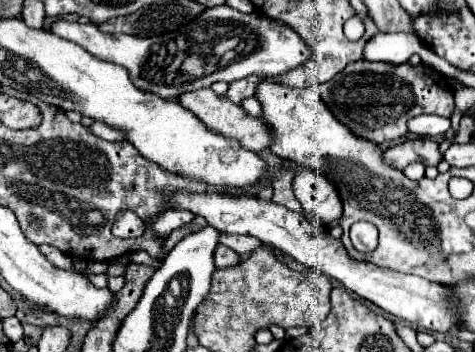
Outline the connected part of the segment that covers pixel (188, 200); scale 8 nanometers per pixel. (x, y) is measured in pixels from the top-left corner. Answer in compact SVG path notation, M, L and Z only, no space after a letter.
M175 194L171 198L173 208L177 210L191 210L197 216L203 216L211 226L225 234L249 234L259 238L263 244L269 244L277 250L283 250L299 264L305 264L317 272L323 272L329 278L341 282L347 290L355 292L357 296L373 302L381 310L389 312L391 316L417 324L425 330L433 332L449 332L457 328L453 322L453 314L449 314L449 290L441 284L427 282L419 276L393 272L387 268L373 266L371 262L357 262L353 260L341 240L329 236L327 230L315 226L315 222L307 220L303 214L295 214L285 210L285 206L277 206L275 202L265 202L253 196L227 196L227 194Z

